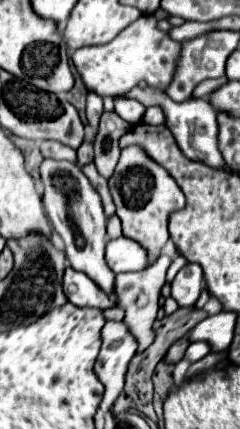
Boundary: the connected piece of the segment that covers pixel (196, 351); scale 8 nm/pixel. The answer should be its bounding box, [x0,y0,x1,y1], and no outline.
[185,342,211,362]

